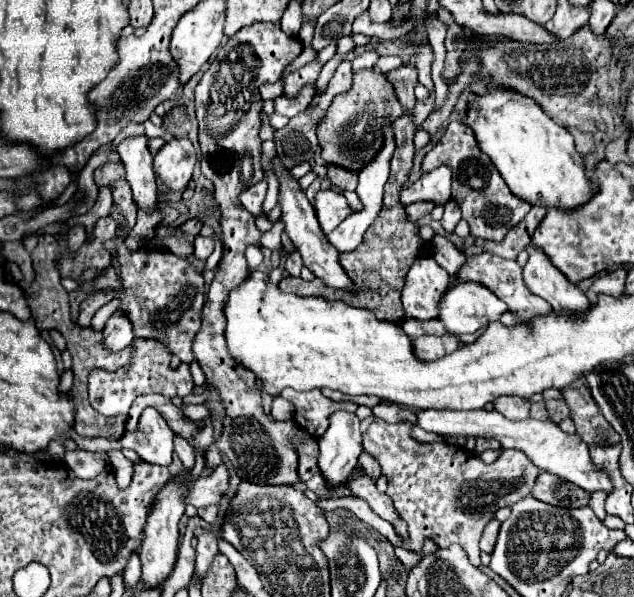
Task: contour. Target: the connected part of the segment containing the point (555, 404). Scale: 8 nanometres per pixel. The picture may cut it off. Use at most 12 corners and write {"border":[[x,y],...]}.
{"border":[[561,398],[545,400],[549,420],[559,424],[571,418],[569,406]]}

